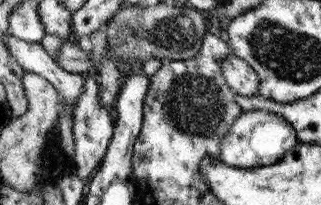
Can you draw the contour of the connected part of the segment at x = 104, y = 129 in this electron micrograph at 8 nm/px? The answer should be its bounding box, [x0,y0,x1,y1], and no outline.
[72,72,115,180]

